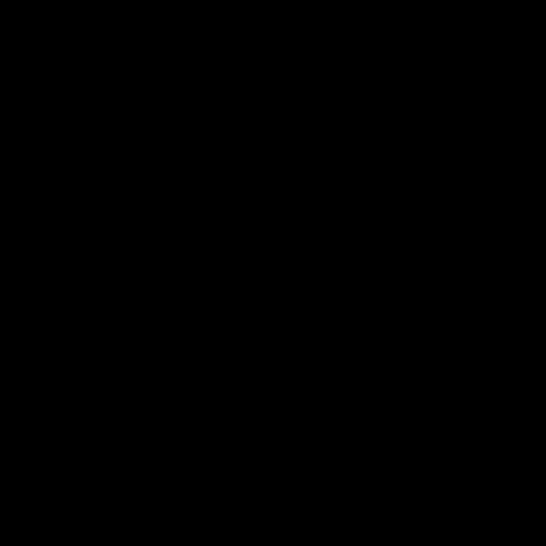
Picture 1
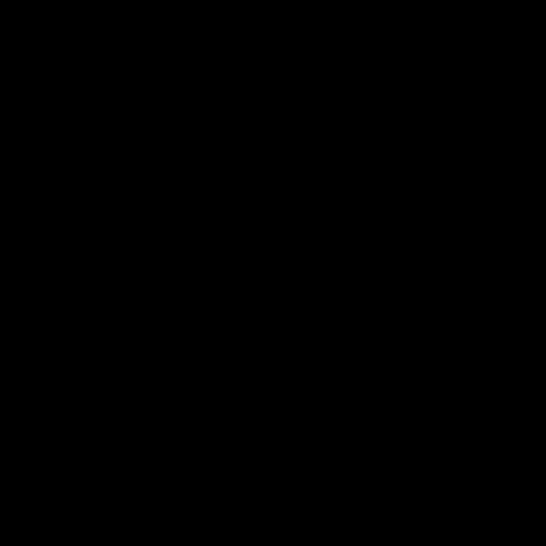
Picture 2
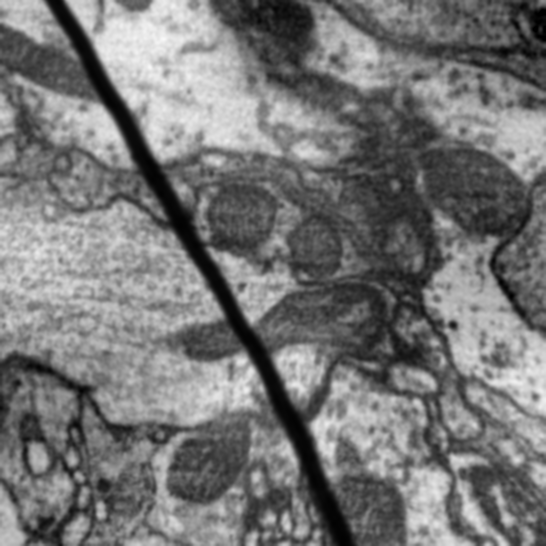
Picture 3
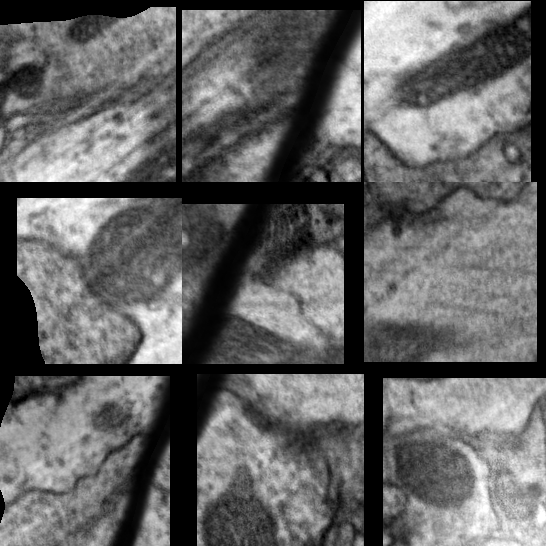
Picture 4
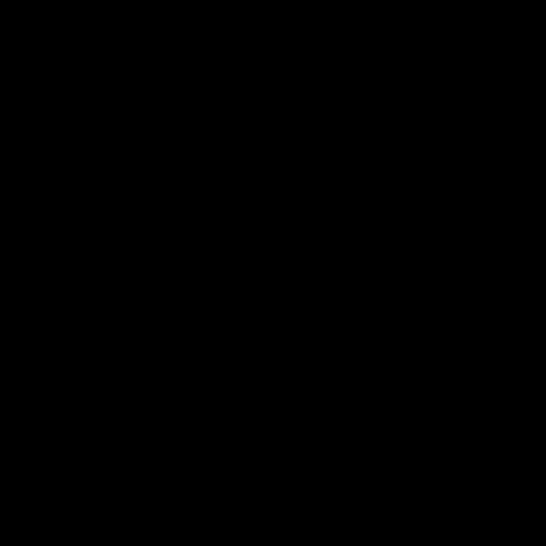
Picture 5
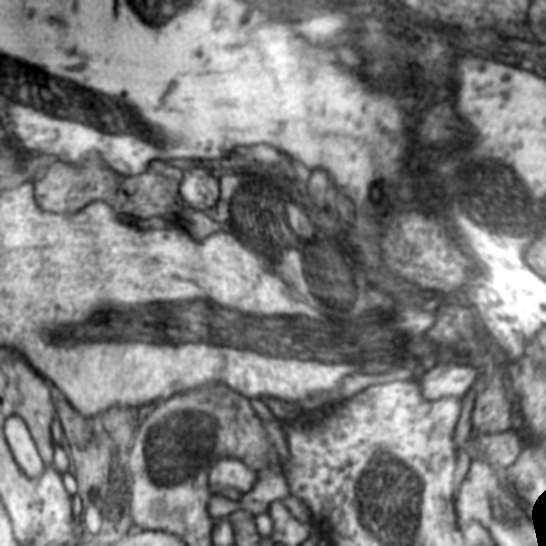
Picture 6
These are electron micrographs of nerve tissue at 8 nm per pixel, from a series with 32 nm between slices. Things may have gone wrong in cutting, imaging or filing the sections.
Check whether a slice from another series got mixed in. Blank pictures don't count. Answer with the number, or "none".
none

